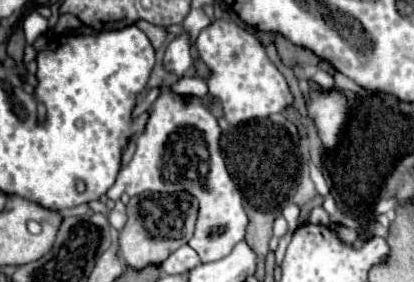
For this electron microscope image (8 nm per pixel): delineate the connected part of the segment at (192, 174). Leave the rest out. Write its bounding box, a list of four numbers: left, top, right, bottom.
[107,84,247,264]

